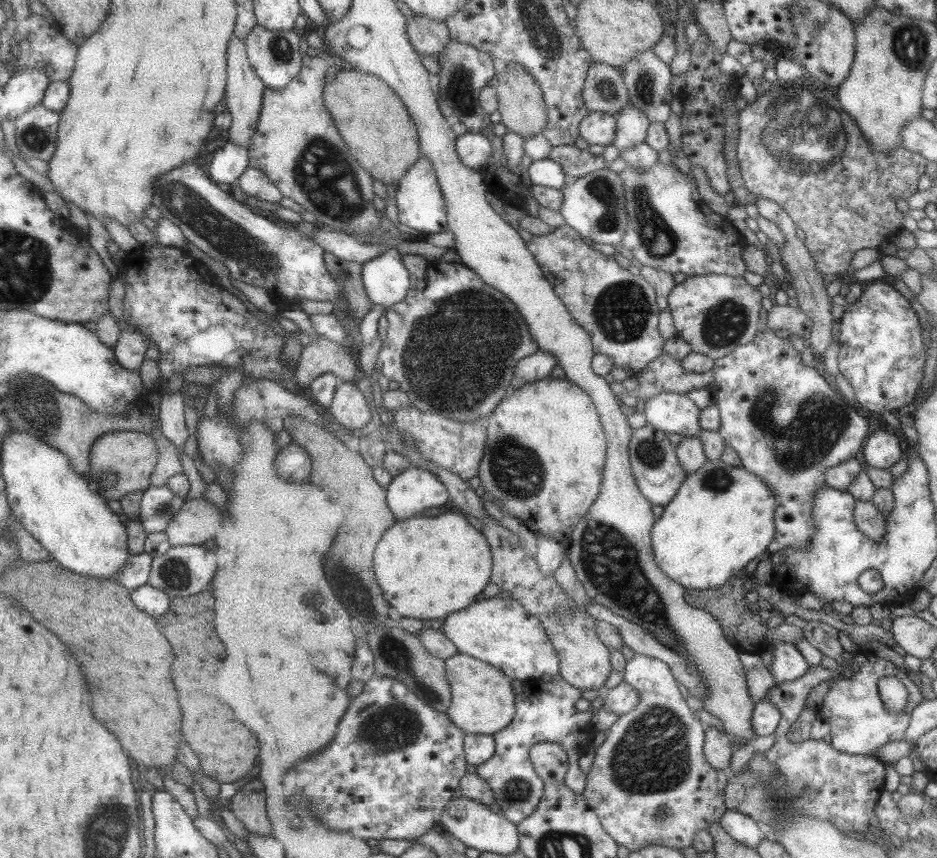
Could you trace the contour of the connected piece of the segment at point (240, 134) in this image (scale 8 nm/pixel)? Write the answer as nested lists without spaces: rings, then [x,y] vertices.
[[[233,36],[230,39],[227,53],[227,89],[224,99],[228,106],[227,110],[232,115],[232,126],[228,128],[228,138],[230,143],[249,149],[252,145],[252,139],[255,139],[256,127],[258,127],[258,120],[262,111],[263,94],[267,86],[260,80],[254,67],[250,64],[244,40]]]

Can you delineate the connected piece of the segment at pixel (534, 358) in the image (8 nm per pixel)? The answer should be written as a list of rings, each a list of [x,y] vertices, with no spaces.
[[[542,350],[519,360],[512,375],[511,389],[516,391],[526,386],[528,382],[536,382],[548,377],[556,364],[556,357]]]

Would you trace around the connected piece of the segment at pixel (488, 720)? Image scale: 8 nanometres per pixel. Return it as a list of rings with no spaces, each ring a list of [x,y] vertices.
[[[461,653],[445,661],[452,702],[447,715],[465,734],[494,735],[503,730],[515,715],[515,695],[511,680],[488,663]]]

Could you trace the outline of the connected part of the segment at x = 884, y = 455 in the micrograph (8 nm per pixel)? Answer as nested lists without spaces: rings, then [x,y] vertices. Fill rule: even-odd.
[[[897,431],[875,432],[865,440],[863,449],[869,466],[888,470],[906,454],[905,440]]]

